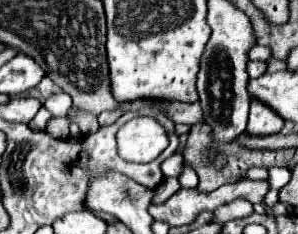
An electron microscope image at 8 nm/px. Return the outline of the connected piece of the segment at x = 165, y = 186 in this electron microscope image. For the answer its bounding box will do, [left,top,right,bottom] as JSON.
[152,177,180,204]

